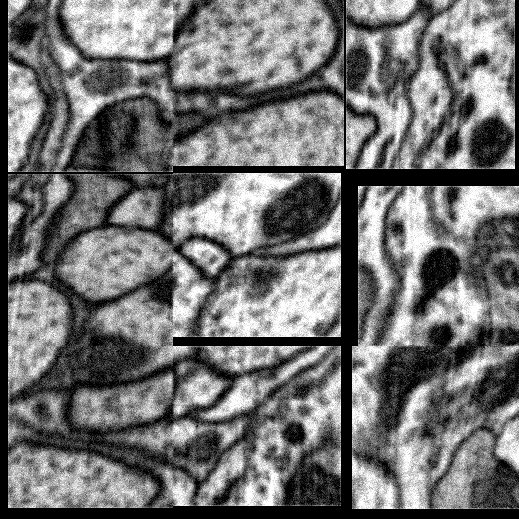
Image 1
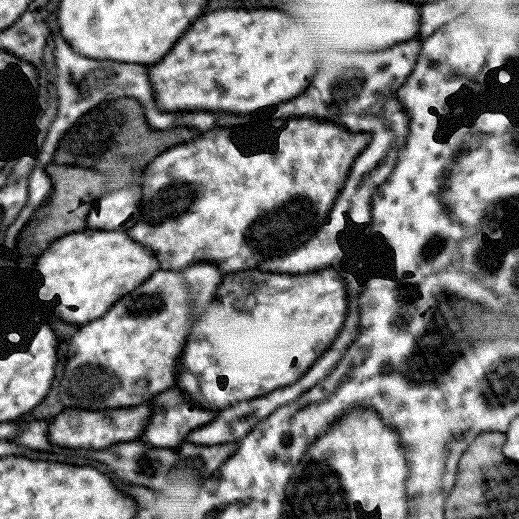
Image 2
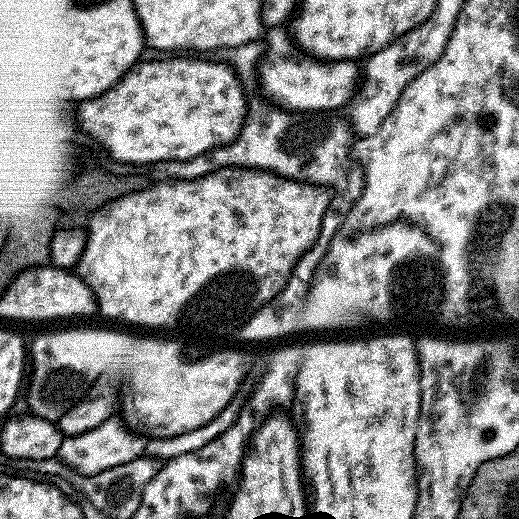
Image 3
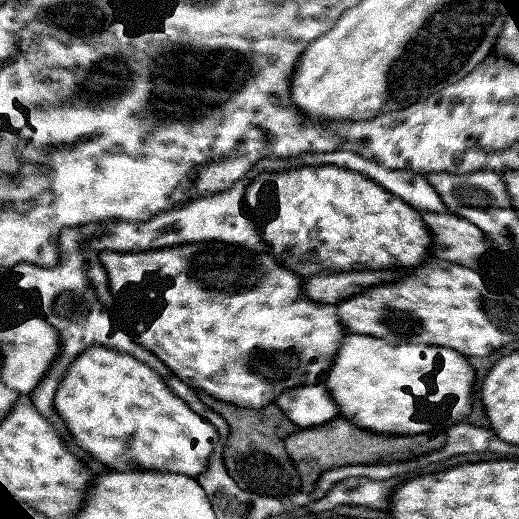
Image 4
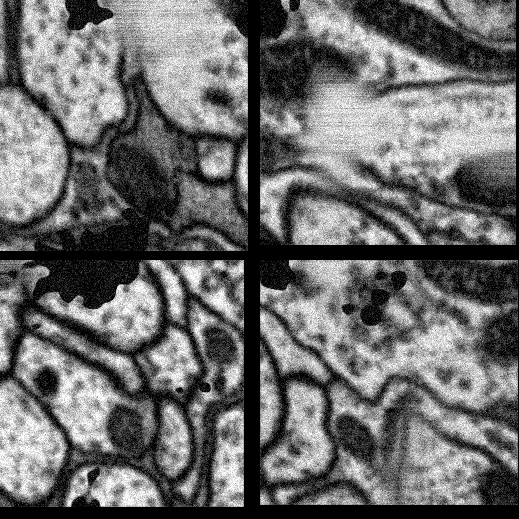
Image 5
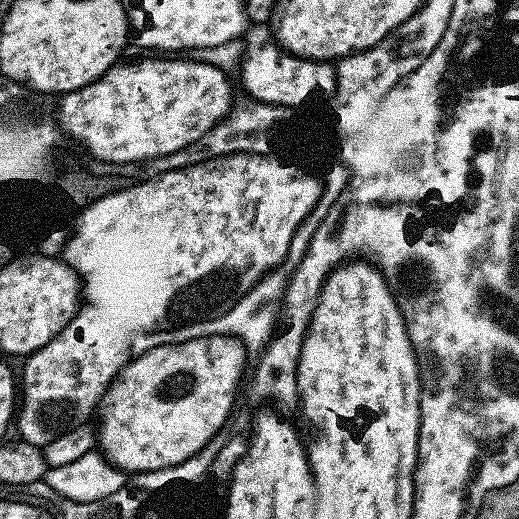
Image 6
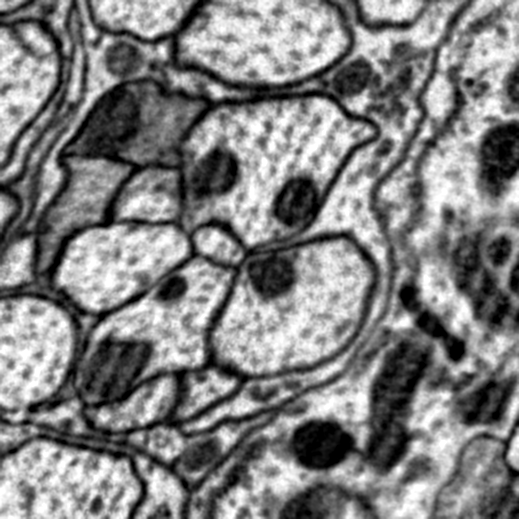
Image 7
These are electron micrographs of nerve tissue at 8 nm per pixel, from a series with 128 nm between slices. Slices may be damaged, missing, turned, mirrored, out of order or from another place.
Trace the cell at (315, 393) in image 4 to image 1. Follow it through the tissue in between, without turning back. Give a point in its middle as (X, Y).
(142, 209)

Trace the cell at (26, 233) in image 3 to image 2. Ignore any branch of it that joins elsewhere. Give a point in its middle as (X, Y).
(74, 190)

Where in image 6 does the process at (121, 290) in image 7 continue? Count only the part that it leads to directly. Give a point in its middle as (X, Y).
(16, 312)

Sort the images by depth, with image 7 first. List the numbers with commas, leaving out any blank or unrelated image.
7, 1, 2, 4, 5, 3, 6

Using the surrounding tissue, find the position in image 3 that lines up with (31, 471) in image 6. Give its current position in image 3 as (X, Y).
(31, 455)

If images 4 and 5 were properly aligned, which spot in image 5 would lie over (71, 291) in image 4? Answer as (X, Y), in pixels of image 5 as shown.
(356, 417)

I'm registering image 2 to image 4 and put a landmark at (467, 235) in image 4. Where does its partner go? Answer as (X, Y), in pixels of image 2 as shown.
(152, 441)

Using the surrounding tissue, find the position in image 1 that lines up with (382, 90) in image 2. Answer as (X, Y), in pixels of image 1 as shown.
(380, 83)

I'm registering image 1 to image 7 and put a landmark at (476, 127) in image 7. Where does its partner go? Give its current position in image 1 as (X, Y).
(460, 118)

